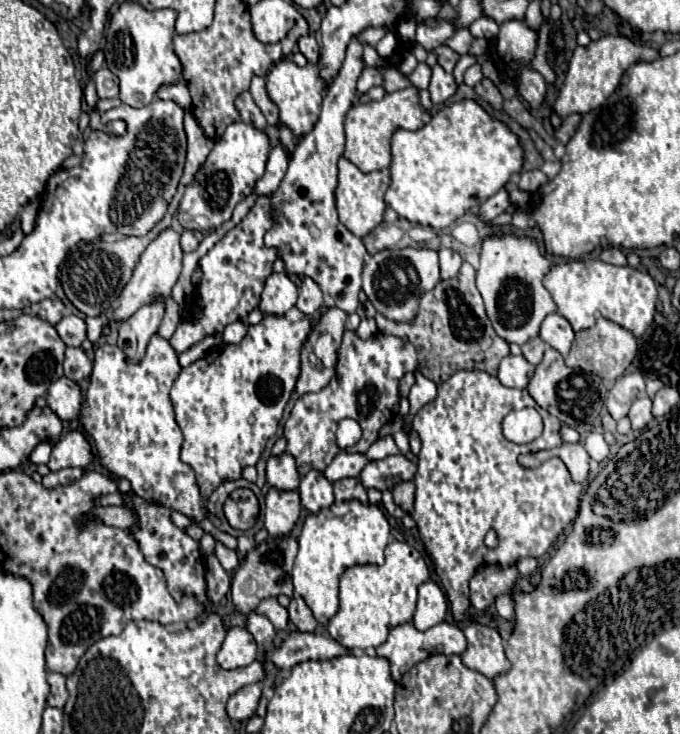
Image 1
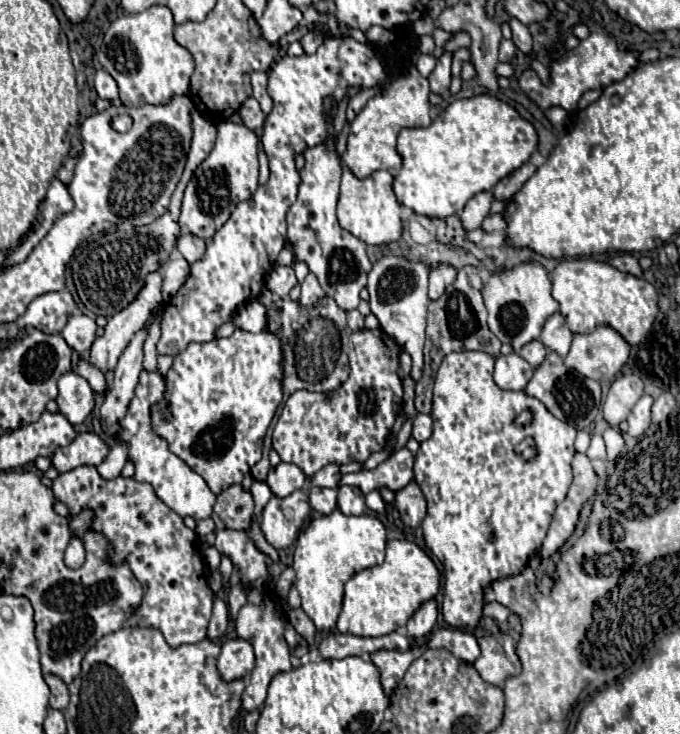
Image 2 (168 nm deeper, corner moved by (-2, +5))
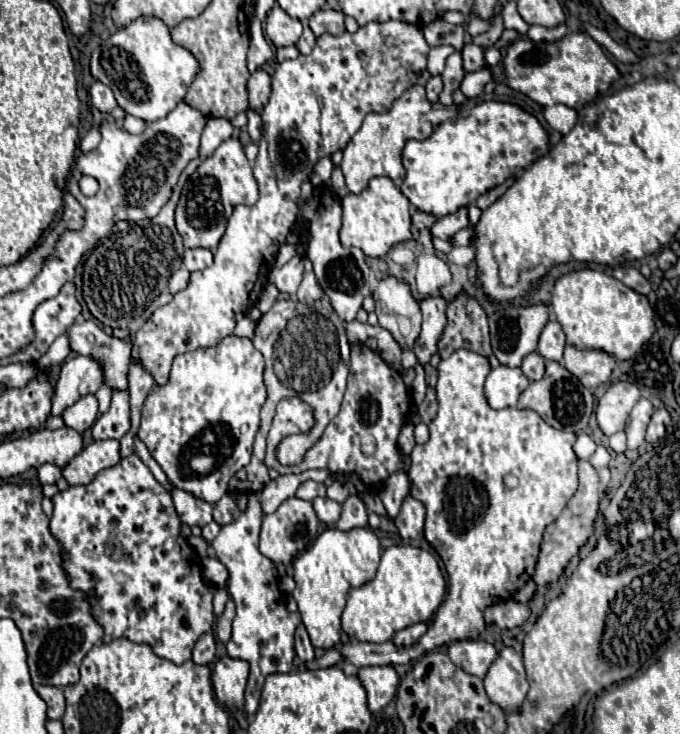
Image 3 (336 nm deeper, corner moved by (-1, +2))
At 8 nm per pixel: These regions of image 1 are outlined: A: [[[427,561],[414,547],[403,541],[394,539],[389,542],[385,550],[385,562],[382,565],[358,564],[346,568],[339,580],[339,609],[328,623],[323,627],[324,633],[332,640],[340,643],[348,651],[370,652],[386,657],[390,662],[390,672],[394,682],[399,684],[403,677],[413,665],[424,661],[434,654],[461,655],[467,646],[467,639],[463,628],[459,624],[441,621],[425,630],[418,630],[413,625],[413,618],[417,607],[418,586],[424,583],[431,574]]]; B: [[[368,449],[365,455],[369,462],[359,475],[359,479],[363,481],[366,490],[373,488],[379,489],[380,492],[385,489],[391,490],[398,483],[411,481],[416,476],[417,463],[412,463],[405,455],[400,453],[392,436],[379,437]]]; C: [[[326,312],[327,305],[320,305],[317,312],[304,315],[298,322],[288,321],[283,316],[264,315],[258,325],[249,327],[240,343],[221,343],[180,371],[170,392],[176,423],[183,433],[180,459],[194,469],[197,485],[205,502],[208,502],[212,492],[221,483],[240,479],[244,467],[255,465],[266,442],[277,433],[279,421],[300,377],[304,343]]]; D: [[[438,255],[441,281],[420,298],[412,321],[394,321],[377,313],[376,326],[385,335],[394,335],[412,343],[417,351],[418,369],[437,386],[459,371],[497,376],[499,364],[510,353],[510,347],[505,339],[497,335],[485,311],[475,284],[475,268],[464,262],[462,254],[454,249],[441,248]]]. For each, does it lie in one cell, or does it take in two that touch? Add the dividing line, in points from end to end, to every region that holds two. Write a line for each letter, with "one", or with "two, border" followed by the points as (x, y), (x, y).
A: two, border (412, 620), (410, 619), (394, 626), (388, 632), (385, 640), (372, 649)
B: two, border (399, 453), (388, 454), (382, 458), (369, 461)
C: one
D: two, border (463, 261), (459, 270), (453, 276), (445, 277), (441, 280)

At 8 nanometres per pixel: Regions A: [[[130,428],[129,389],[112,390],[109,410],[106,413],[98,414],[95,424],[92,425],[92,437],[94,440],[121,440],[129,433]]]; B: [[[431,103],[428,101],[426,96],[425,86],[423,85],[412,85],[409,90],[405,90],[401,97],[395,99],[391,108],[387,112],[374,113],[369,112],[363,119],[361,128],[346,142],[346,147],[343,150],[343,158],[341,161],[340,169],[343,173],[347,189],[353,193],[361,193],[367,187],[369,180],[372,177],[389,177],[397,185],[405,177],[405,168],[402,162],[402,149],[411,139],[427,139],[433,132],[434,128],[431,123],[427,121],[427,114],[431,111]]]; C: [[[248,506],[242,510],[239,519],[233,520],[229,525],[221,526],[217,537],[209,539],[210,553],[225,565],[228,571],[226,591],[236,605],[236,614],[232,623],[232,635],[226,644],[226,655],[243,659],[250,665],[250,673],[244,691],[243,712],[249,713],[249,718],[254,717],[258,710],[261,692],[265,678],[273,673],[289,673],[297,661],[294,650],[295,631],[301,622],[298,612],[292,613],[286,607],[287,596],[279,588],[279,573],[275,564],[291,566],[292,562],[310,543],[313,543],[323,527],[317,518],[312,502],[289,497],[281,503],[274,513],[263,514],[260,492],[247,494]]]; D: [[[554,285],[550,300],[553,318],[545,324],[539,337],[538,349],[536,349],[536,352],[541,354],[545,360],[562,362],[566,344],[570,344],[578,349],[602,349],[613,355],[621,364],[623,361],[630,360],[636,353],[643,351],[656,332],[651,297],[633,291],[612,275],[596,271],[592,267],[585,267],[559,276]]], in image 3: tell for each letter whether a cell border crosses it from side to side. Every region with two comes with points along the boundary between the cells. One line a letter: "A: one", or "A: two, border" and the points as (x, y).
A: one
B: one
C: two, border (264, 514), (260, 522), (258, 548), (274, 564)
D: two, border (552, 318), (562, 328), (566, 343)

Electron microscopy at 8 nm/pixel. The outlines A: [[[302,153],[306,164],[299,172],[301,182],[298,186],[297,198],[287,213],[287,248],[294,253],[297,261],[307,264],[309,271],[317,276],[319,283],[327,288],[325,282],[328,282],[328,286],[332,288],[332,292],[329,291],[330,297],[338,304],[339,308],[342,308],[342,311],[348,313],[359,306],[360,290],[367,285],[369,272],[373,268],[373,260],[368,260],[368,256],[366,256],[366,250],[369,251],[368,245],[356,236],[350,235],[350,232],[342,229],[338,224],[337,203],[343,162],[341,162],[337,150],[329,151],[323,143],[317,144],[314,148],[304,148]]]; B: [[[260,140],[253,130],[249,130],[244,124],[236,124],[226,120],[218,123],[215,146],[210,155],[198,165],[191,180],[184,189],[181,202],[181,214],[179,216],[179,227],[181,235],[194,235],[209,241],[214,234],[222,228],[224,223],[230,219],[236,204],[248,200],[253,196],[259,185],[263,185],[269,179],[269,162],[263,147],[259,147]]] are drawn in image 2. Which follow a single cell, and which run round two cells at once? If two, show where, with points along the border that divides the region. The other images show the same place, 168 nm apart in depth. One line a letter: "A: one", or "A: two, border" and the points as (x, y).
A: one
B: two, border (259, 147), (257, 151), (259, 184)

